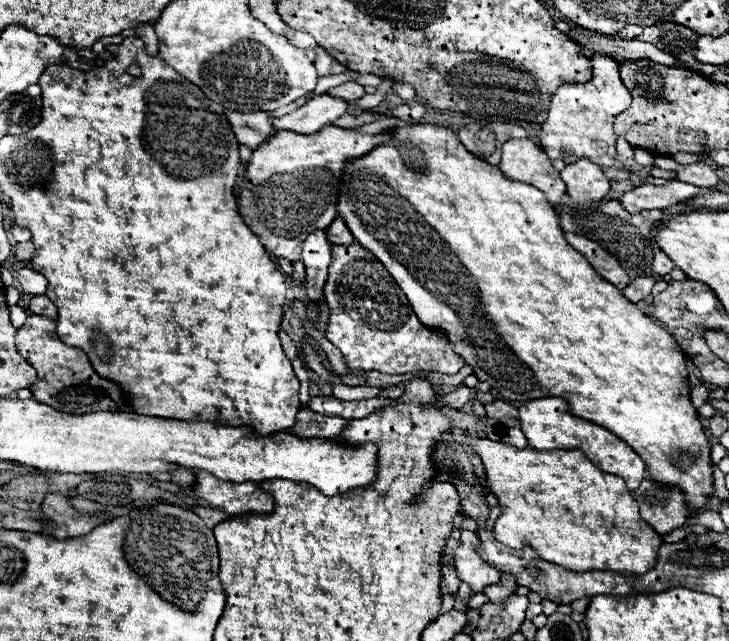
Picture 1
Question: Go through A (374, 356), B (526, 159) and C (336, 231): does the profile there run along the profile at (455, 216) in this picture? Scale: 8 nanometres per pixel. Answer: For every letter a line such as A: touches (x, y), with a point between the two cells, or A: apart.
A: touches (409, 301)
B: touches (525, 183)
C: touches (347, 227)

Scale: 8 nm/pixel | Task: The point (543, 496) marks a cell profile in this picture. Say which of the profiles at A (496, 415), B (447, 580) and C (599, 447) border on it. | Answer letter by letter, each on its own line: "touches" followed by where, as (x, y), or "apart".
A: touches (505, 443)
B: apart
C: touches (587, 459)

